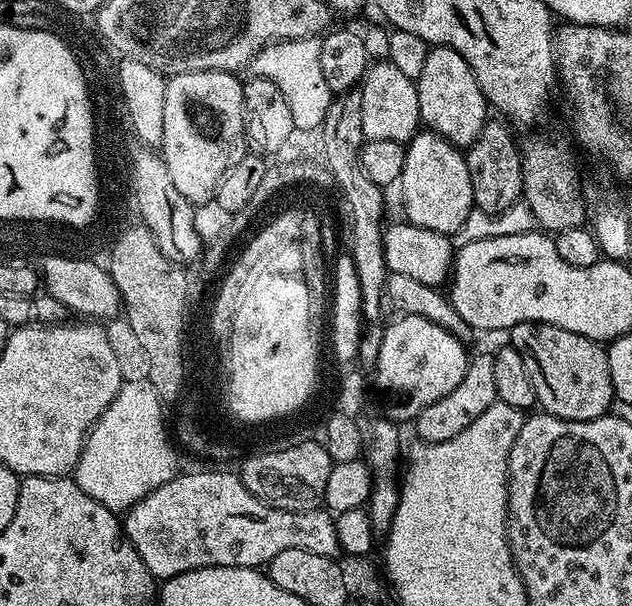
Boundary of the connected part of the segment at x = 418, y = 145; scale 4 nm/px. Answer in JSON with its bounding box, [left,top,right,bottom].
[399,132,474,236]

